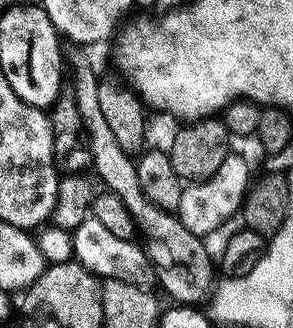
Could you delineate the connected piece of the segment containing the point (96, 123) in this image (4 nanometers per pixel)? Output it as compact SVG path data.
M81 44L67 45L64 50L64 62L69 69L70 66L74 69L72 89L76 108L80 108L82 129L86 131L90 143L93 173L98 173L97 181L99 183L102 181L106 185L103 187L109 193L120 196L120 200L124 200L124 208L128 208L128 216L132 216L135 231L140 238L142 234L141 241L144 243L146 256L156 271L157 285L162 285L174 297L175 303L198 304L202 297L205 299L211 293L212 283L215 281L214 270L216 274L215 263L214 266L210 263L210 254L202 243L205 241L199 235L188 232L188 228L184 228L177 213L158 207L144 194L137 175L137 161L126 154L124 148L120 148L120 143L112 133L112 127L104 117L103 110L100 109L98 91L100 75L94 71L94 66L86 54L89 54L87 47Z

